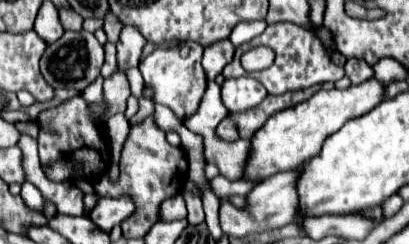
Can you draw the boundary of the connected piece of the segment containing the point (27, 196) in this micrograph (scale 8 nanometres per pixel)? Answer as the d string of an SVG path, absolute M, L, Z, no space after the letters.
M24 183L24 185L22 185L20 197L26 201L28 209L34 209L34 211L38 211L38 213L44 213L44 197L40 195L40 191L38 191L32 183Z

